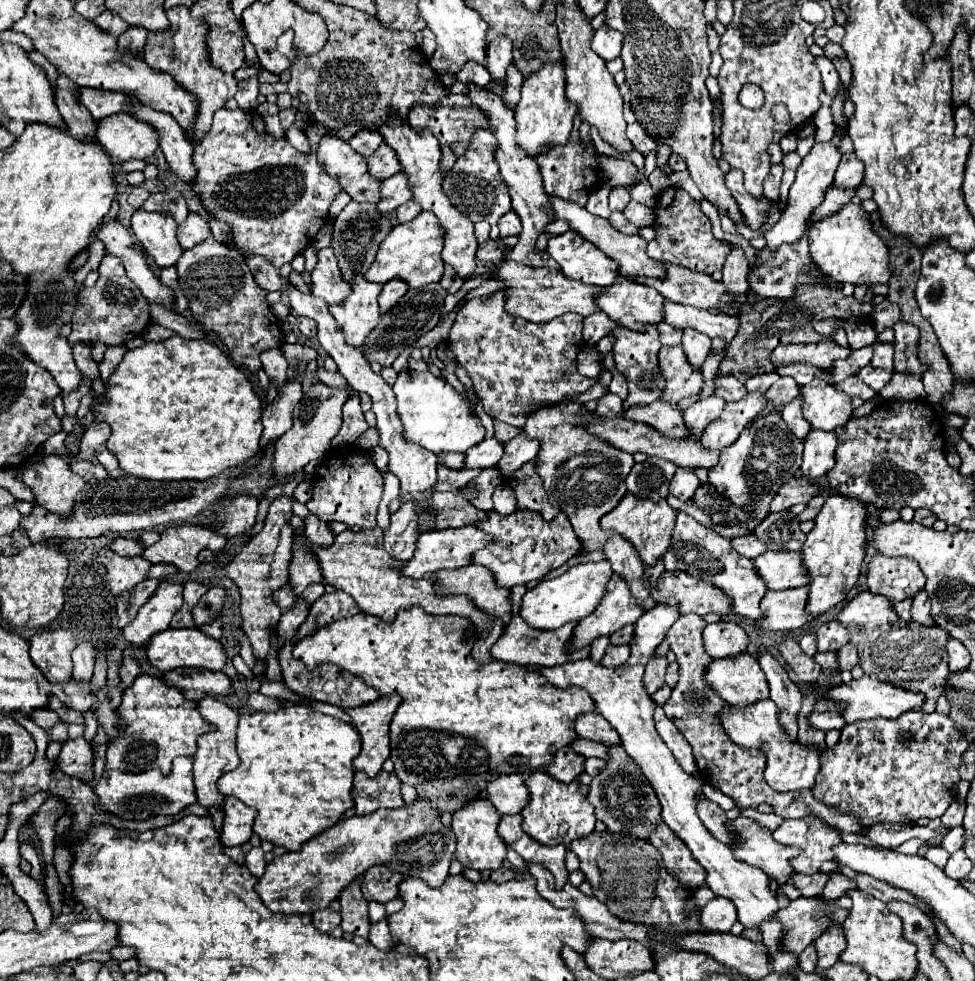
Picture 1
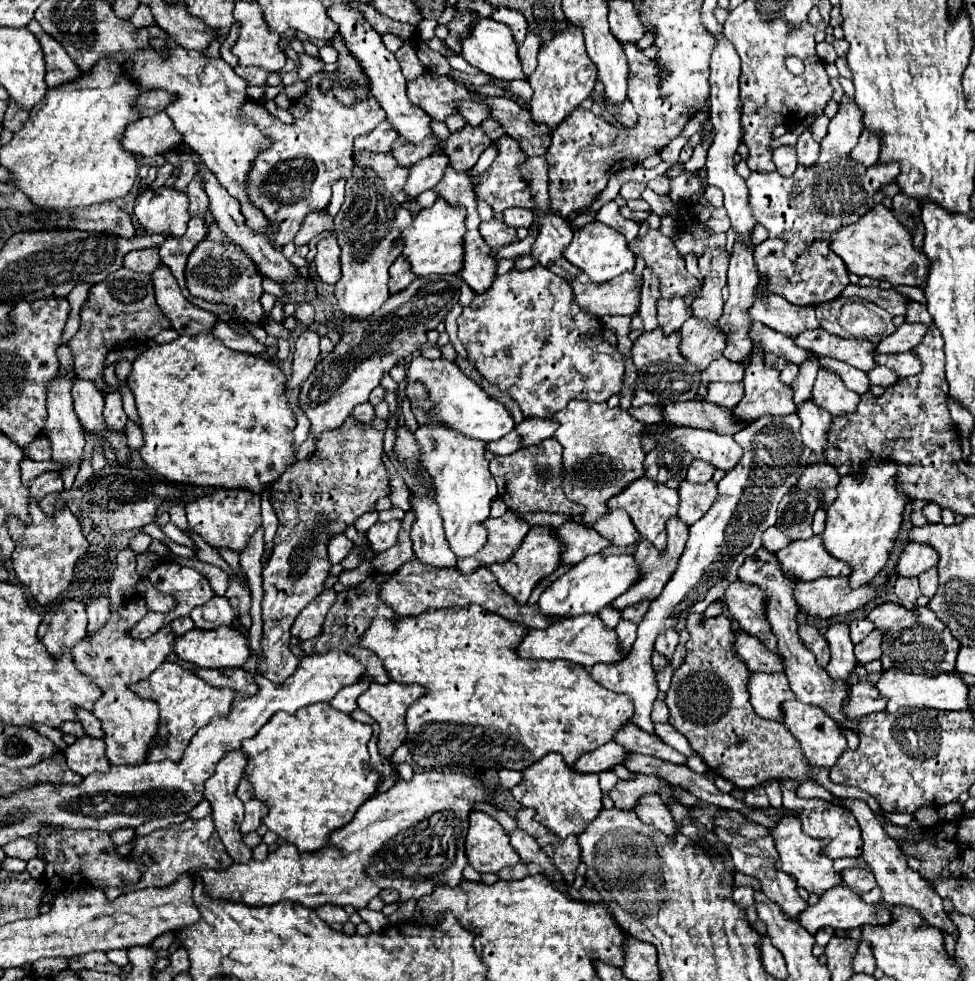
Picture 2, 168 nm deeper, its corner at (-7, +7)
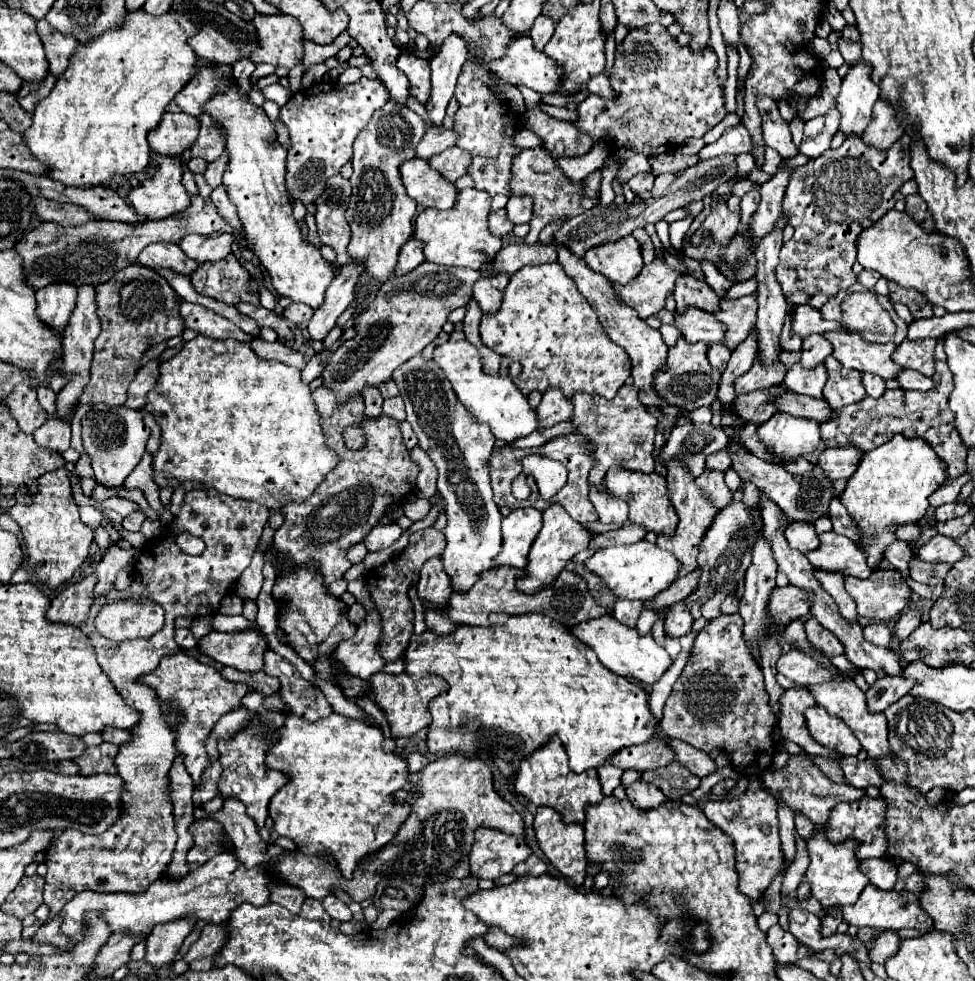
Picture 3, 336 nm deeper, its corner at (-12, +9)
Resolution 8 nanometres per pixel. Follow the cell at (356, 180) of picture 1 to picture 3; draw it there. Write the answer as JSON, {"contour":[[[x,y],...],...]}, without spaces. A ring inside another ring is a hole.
{"contour":[[[410,158],[408,162],[402,162],[400,174],[406,194],[414,198],[422,208],[448,210],[454,206],[458,194],[456,188],[452,182],[446,182],[440,172],[436,174],[436,170],[432,170],[426,160]]]}

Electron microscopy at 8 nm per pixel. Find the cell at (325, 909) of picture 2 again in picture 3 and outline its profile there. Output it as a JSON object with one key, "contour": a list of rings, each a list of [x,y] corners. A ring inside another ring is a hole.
{"contour":[[[328,894],[328,896],[322,900],[322,906],[324,906],[324,910],[326,910],[334,920],[340,920],[340,922],[352,920],[352,912],[348,910],[348,906],[346,906],[342,900],[338,900],[338,896],[334,896],[334,894]]]}

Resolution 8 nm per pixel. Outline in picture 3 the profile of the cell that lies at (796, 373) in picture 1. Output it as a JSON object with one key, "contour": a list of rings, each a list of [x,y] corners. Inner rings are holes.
{"contour":[[[862,372],[862,382],[864,382],[864,388],[866,388],[866,394],[872,396],[872,398],[882,396],[884,390],[886,390],[886,380],[876,376],[876,374],[864,374]]]}

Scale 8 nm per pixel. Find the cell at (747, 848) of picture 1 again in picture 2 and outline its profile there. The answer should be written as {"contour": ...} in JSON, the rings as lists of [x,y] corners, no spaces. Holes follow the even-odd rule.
{"contour":[[[783,816],[779,820],[779,824],[771,830],[771,836],[775,838],[775,846],[777,846],[777,852],[779,852],[779,862],[777,862],[779,868],[785,870],[789,876],[793,876],[797,886],[805,888],[811,894],[821,896],[825,890],[835,888],[835,886],[839,886],[843,882],[841,874],[835,872],[835,868],[833,868],[833,860],[821,854],[821,850],[827,846],[827,840],[809,838],[801,830],[801,822],[797,818]]]}

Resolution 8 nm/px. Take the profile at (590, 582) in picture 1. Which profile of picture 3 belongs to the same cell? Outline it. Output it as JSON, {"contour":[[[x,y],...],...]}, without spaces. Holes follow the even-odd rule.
{"contour":[[[636,542],[630,546],[610,546],[598,550],[584,562],[586,570],[596,574],[606,588],[620,600],[646,600],[668,588],[680,570],[680,562],[666,550],[660,550],[650,542]]]}

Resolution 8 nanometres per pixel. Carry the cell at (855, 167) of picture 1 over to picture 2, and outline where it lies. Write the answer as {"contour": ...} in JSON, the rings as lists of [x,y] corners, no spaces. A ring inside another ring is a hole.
{"contour":[[[863,130],[859,144],[851,150],[851,158],[859,160],[863,166],[871,166],[879,160],[879,150],[881,150],[881,138],[871,130]]]}

